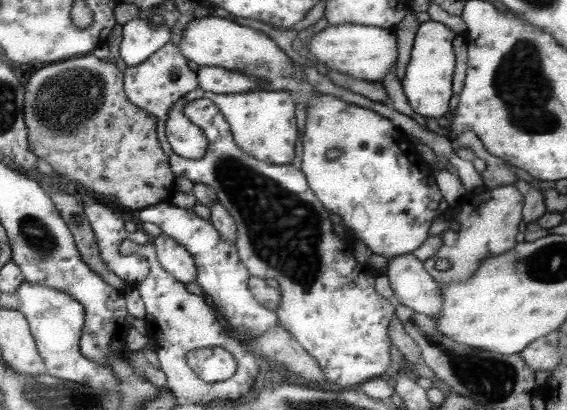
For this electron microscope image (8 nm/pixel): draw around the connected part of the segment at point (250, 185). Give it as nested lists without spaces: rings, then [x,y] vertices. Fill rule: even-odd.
[[[170,42],[142,66],[126,70],[126,94],[134,106],[154,114],[154,118],[158,120],[158,144],[168,156],[172,172],[176,176],[192,180],[194,184],[206,184],[214,188],[218,204],[224,206],[228,216],[232,216],[236,222],[238,238],[234,246],[238,248],[238,256],[250,272],[250,278],[278,280],[280,306],[274,308],[278,322],[294,336],[296,344],[316,360],[324,378],[342,386],[344,390],[358,388],[360,382],[372,376],[384,376],[390,364],[388,346],[392,340],[388,336],[388,328],[392,320],[392,306],[374,292],[374,276],[366,272],[366,264],[354,262],[354,244],[340,240],[340,236],[334,236],[336,232],[332,232],[328,212],[320,206],[322,202],[312,196],[310,186],[306,186],[306,174],[302,174],[302,170],[294,168],[292,164],[268,164],[252,158],[250,154],[244,154],[238,146],[234,146],[234,134],[230,132],[230,124],[212,102],[188,102],[184,106],[184,114],[188,116],[188,120],[198,126],[208,140],[206,154],[198,160],[188,160],[172,152],[164,134],[166,114],[176,100],[184,98],[192,90],[198,90],[198,74],[188,68],[188,60],[184,58],[184,54],[180,54],[178,48]]]

